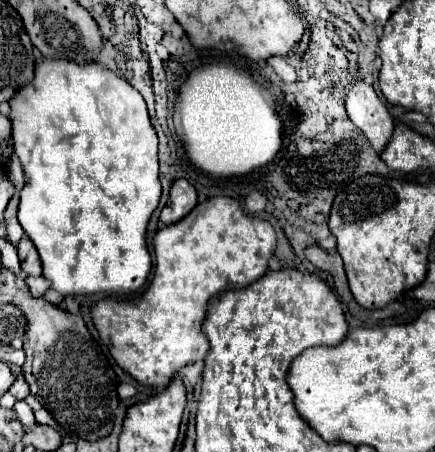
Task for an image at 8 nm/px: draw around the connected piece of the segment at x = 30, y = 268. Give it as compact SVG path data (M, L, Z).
M24 236L18 244L18 256L22 262L22 270L26 276L40 276L42 274L42 262L38 256L36 246L32 244L32 240L28 236Z

